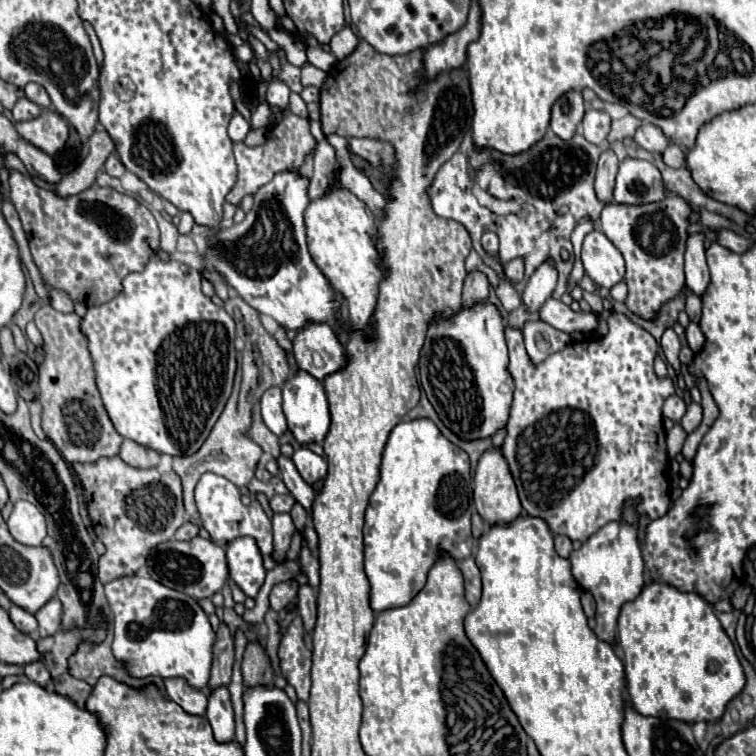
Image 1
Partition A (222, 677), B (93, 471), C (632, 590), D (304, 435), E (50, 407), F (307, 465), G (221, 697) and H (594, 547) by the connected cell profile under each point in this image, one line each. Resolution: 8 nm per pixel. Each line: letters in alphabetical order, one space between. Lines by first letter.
A
B
C H
D
E
F
G

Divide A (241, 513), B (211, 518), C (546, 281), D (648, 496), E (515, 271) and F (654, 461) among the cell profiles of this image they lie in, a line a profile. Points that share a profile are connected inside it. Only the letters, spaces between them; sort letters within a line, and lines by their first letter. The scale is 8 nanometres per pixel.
A B
C
D F
E

